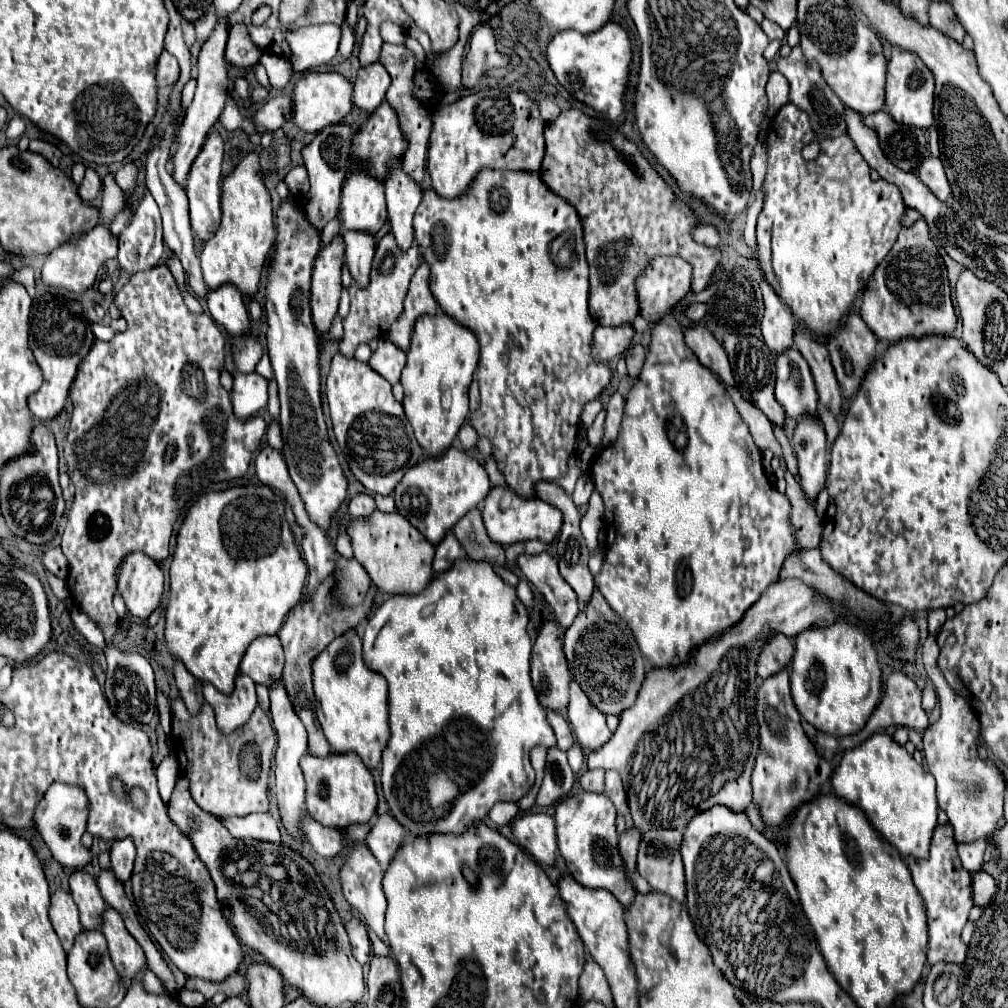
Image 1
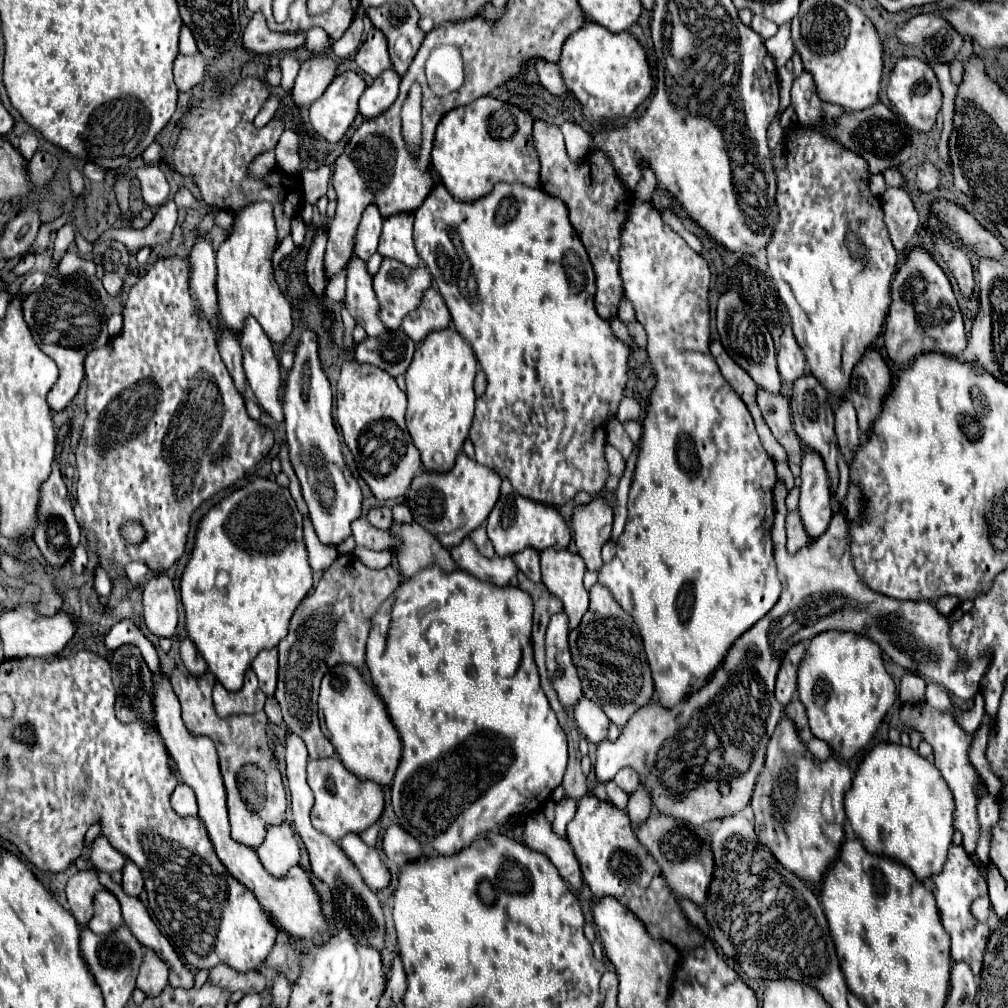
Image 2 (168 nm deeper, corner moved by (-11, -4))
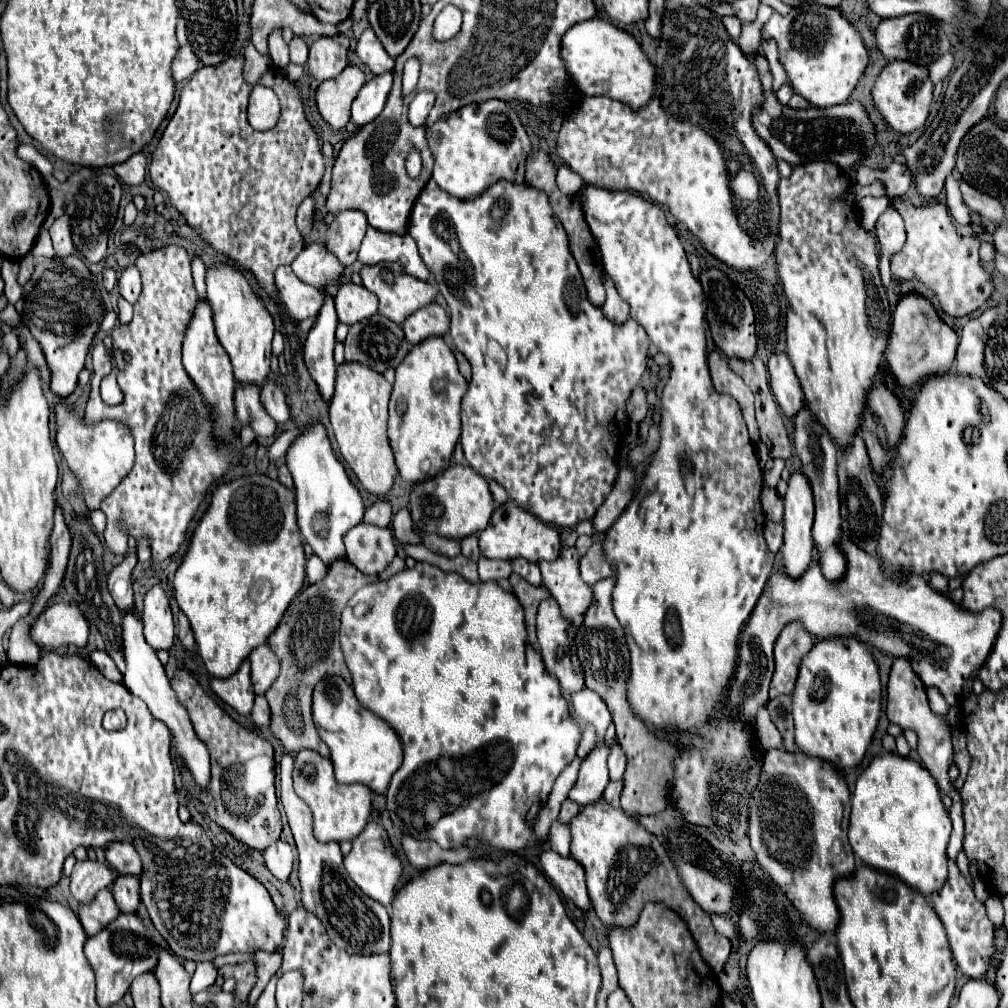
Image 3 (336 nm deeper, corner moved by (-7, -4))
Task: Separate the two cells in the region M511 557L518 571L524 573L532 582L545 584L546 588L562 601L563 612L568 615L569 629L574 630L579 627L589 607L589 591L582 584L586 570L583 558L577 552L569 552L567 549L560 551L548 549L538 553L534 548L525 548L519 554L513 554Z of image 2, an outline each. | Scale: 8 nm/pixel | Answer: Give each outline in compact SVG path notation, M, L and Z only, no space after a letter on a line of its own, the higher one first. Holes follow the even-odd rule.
M525 548L519 554L511 556L518 571L524 573L532 582L541 582L540 553L534 548Z
M548 549L540 553L541 582L562 601L569 629L579 627L589 607L589 591L584 588L585 565L577 552Z

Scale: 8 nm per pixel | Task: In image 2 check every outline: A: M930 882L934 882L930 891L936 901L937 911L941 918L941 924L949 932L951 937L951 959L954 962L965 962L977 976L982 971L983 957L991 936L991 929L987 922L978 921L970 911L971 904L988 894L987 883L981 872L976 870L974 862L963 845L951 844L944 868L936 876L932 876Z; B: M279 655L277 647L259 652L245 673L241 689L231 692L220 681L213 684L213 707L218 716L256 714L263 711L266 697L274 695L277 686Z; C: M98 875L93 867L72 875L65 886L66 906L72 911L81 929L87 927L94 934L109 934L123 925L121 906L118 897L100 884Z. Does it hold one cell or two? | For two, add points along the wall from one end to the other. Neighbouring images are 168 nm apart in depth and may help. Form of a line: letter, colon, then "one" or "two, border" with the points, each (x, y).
A: one
B: two, border (250, 669), (255, 673), (260, 690), (267, 696)
C: two, border (107, 889), (99, 891), (94, 896), (94, 910), (92, 916), (87, 921), (87, 926)

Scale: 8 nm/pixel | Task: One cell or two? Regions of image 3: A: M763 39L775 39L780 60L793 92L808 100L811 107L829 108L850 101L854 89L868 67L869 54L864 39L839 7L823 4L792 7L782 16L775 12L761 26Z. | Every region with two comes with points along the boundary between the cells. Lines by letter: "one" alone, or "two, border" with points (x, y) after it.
A: one

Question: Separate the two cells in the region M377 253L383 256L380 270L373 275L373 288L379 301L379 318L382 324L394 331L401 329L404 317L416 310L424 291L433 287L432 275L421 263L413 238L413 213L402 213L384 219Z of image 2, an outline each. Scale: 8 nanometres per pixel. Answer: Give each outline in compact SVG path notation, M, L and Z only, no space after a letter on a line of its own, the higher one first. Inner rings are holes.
M402 213L384 219L377 253L383 258L398 260L412 269L422 264L413 238L413 213Z
M383 258L381 263L380 270L373 275L373 288L379 301L379 318L389 331L394 331L401 329L404 317L418 308L424 291L434 286L433 279L423 264L412 269L392 258Z

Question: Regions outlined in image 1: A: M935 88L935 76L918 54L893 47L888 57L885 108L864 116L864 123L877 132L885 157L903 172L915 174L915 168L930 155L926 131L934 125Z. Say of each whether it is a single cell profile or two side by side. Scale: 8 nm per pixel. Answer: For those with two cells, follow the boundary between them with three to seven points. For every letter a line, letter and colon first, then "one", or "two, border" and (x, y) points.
A: two, border (883, 110), (886, 110), (899, 123), (913, 125), (926, 130)

